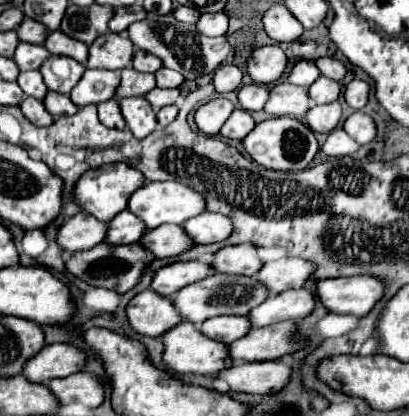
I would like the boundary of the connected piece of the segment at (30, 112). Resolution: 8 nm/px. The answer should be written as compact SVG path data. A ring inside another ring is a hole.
M26 97L26 99L20 103L20 109L22 109L24 117L26 117L30 123L34 123L34 125L44 127L44 125L50 125L50 123L54 121L54 117L44 109L42 101L38 101L38 99Z

